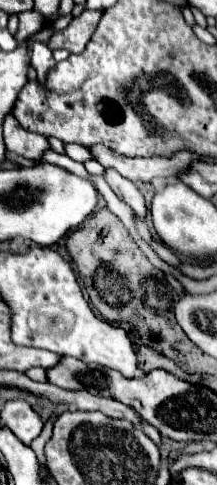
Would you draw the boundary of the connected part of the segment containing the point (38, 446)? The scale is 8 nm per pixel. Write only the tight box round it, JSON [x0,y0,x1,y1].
[30,415,56,468]

